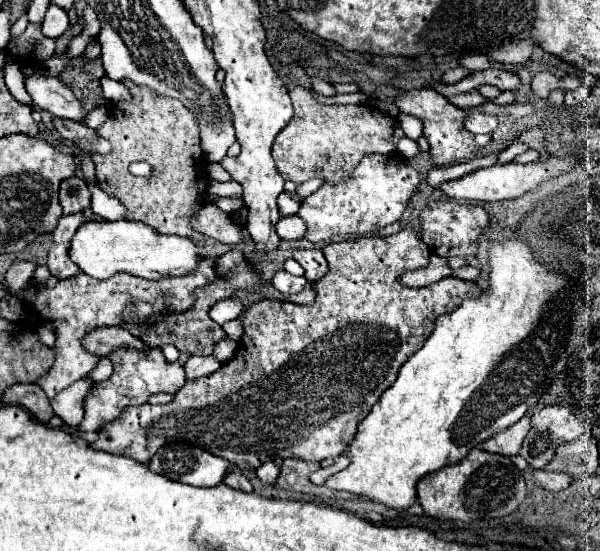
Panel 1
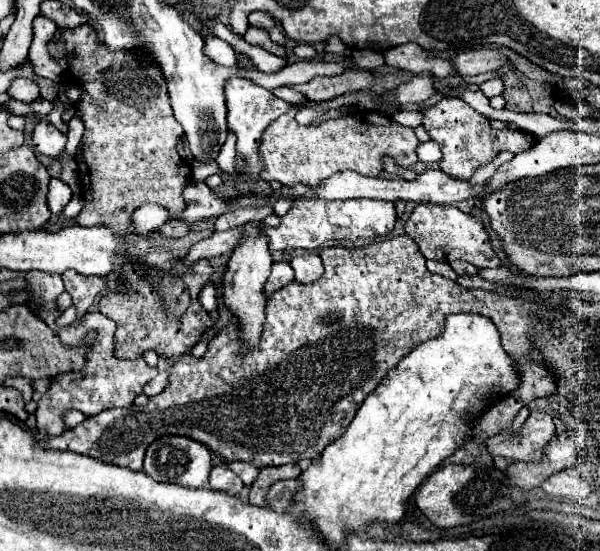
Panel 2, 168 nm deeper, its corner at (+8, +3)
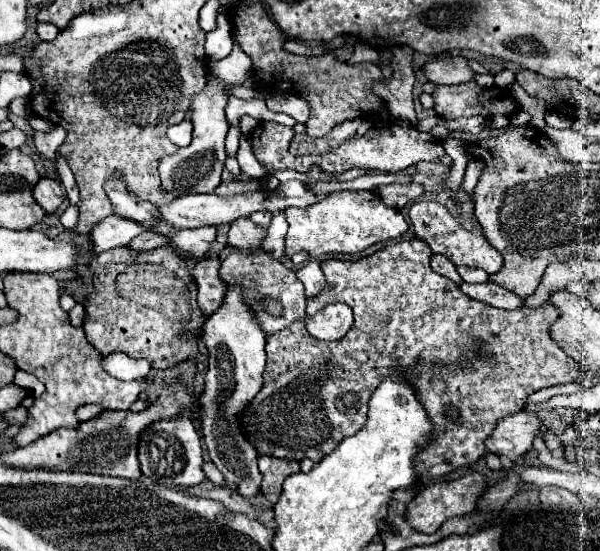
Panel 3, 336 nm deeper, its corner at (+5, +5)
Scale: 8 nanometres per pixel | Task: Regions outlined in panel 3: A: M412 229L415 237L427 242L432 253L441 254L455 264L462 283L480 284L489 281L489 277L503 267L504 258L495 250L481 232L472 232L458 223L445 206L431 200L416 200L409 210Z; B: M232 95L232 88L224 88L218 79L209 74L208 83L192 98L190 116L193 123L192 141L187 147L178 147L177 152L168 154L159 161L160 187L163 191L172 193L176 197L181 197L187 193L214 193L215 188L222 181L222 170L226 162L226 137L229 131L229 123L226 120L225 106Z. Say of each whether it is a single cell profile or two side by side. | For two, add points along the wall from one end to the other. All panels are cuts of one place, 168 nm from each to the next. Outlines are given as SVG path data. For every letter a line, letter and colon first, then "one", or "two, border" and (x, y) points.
A: two, border (455, 266), (461, 264), (479, 267), (489, 275)
B: one

